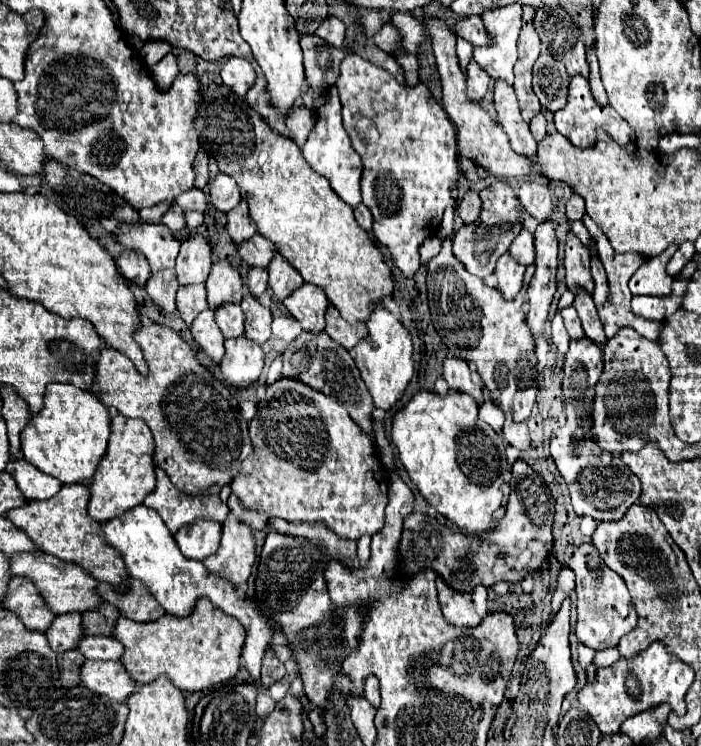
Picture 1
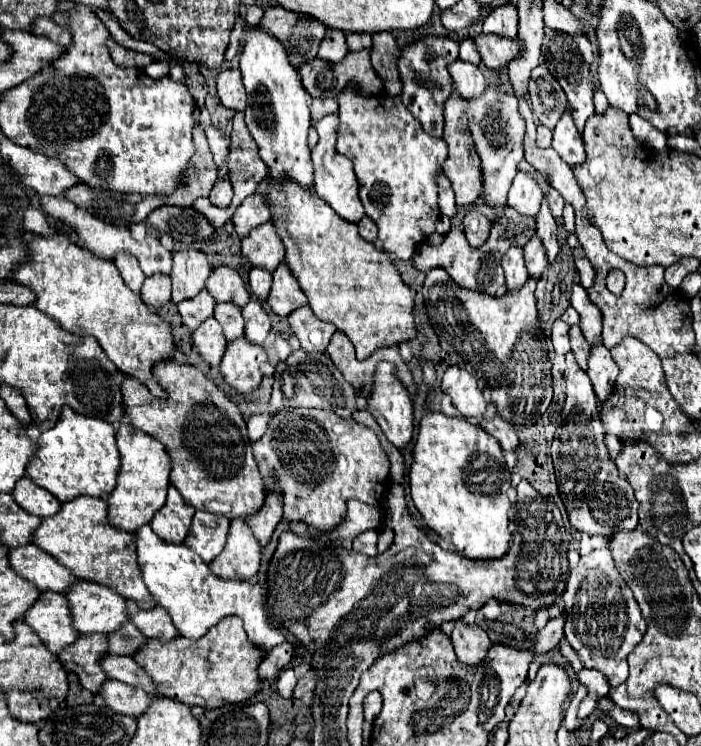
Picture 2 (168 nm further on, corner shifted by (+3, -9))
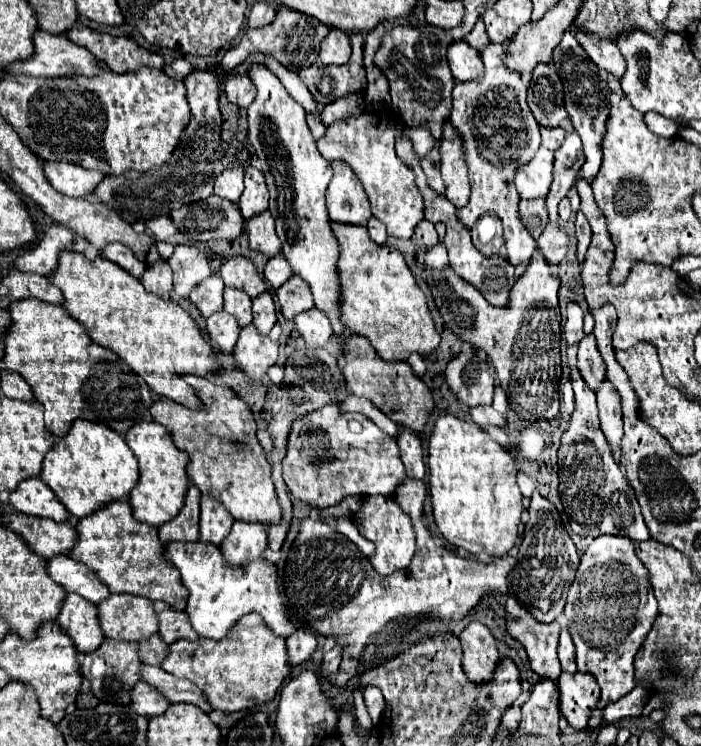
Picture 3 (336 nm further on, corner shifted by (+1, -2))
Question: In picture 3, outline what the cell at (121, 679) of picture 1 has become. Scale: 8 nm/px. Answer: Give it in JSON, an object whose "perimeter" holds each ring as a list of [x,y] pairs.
{"perimeter":[[[140,681],[132,691],[132,711],[144,717],[156,717],[162,715],[170,707],[170,701],[156,691],[156,687]]]}

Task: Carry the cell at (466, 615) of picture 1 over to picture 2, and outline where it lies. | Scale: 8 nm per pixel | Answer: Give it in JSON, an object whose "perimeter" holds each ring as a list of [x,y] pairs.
{"perimeter":[[[454,620],[454,628],[450,634],[454,652],[464,664],[480,664],[490,646],[488,634],[476,624],[464,624],[462,620]]]}

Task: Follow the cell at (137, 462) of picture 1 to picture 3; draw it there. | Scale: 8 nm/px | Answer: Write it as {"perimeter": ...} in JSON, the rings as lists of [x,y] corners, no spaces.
{"perimeter":[[[138,423],[126,435],[128,447],[134,451],[140,463],[140,481],[130,493],[130,505],[134,509],[134,517],[148,525],[164,525],[184,505],[184,495],[188,491],[190,479],[186,473],[188,453],[178,449],[168,429],[160,423]]]}

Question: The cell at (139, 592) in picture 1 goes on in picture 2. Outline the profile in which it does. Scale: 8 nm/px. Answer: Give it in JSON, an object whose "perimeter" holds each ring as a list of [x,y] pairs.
{"perimeter":[[[160,606],[144,610],[142,614],[132,618],[134,626],[146,636],[146,638],[160,638],[160,640],[170,640],[178,636],[178,630],[174,630],[174,624],[168,616],[168,612]]]}

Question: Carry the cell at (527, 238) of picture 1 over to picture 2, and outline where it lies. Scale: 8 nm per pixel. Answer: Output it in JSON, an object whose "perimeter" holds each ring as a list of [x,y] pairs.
{"perimeter":[[[534,236],[530,238],[530,242],[524,246],[524,260],[526,260],[526,268],[530,272],[532,278],[540,278],[546,270],[546,252],[542,242]]]}

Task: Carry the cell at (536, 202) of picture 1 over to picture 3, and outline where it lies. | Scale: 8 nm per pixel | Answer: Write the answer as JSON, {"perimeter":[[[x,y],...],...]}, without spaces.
{"perimeter":[[[540,147],[536,157],[516,171],[514,181],[522,199],[536,199],[548,195],[548,187],[552,183],[552,163],[554,153]]]}

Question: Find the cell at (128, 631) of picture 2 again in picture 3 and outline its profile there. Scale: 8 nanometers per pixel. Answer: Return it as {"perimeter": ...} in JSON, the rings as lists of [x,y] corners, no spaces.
{"perimeter":[[[152,635],[148,641],[140,641],[140,657],[144,663],[148,665],[160,665],[164,661],[164,657],[168,655],[168,645],[160,639],[160,635]]]}

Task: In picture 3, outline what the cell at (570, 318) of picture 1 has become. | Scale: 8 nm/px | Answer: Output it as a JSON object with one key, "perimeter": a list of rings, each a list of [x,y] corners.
{"perimeter":[[[586,335],[580,341],[580,351],[578,351],[578,369],[588,383],[592,391],[598,391],[600,383],[606,379],[604,371],[604,359],[600,359],[600,351],[596,347],[594,335]]]}

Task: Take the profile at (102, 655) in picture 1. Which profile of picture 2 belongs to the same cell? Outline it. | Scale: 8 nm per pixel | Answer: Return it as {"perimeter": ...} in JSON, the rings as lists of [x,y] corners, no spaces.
{"perimeter":[[[106,654],[100,660],[100,666],[102,666],[102,670],[106,672],[108,678],[114,678],[114,680],[120,680],[120,682],[126,682],[126,684],[132,684],[132,686],[140,686],[148,694],[156,694],[150,678],[136,664],[136,660],[132,656],[112,656],[112,654]]]}

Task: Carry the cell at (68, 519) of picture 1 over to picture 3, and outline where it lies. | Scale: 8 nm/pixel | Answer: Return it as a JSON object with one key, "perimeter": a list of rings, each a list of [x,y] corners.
{"perimeter":[[[114,501],[94,515],[80,519],[76,531],[80,539],[70,557],[88,565],[108,585],[110,593],[130,593],[150,601],[160,599],[184,611],[188,591],[184,591],[176,567],[160,559],[160,555],[164,555],[164,545],[158,539],[158,527],[136,521],[128,501]]]}

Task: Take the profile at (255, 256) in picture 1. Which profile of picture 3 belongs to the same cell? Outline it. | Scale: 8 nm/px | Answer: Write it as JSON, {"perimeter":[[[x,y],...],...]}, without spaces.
{"perimeter":[[[262,211],[260,215],[254,215],[252,219],[248,219],[246,233],[248,233],[248,239],[250,239],[250,247],[254,251],[264,253],[268,257],[274,257],[274,255],[280,253],[282,245],[280,245],[280,239],[276,235],[274,219],[268,211]]]}

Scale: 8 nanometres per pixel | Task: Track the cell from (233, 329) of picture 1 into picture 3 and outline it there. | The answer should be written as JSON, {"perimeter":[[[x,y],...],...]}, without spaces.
{"perimeter":[[[226,287],[224,289],[224,311],[232,313],[240,327],[246,327],[252,323],[252,299],[248,293],[236,289],[236,287]]]}

